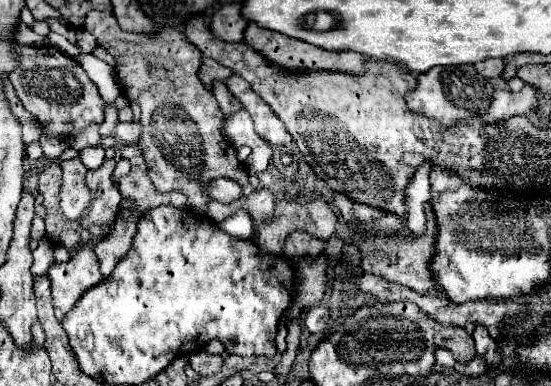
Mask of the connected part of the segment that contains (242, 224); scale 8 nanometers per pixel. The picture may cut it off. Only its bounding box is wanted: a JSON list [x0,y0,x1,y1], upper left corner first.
[219,209,253,239]

